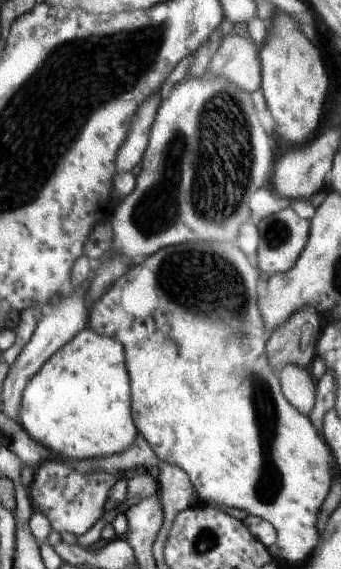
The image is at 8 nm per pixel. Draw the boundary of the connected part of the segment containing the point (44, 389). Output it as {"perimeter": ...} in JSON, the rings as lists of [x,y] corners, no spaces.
{"perimeter":[[[85,327],[71,341],[62,345],[25,386],[20,407],[20,426],[34,442],[63,458],[73,461],[106,458],[124,452],[137,441],[129,395],[129,377],[125,373],[121,343],[111,337],[99,337],[89,327]]]}

